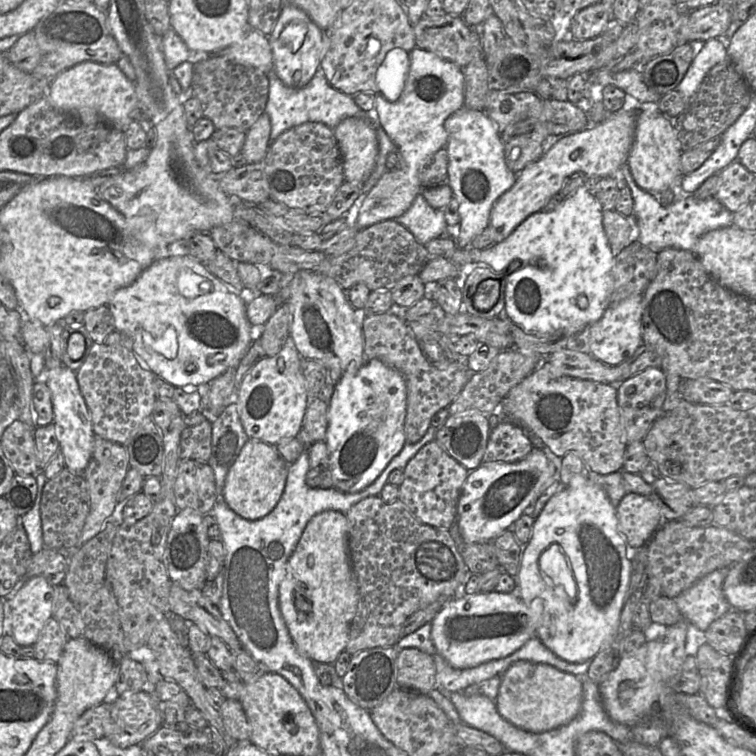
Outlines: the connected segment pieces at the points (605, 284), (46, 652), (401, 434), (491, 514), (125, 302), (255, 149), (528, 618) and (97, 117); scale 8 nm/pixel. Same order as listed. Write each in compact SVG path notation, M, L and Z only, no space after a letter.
M581 186L557 209L541 210L528 216L505 240L486 249L476 249L469 244L459 248L456 243L454 251L445 253L444 257L460 269L483 264L502 275L505 282L504 314L526 332L578 334L602 318L613 291L615 255L603 228L603 211L594 192Z
M51 617L34 644L35 659L58 662L68 642L68 636L60 623Z
M379 359L367 360L355 373L344 372L328 407L326 444L333 488L356 493L372 484L406 444L407 387L404 376Z
M543 446L535 447L524 459L515 463L482 463L477 469L469 472L459 497L456 526L460 535L468 543L491 542L502 532L511 529L526 510L557 480L558 461Z
M172 256L153 262L133 283L118 289L106 305L113 315L115 330L124 336L120 337L120 340L124 341L124 346L133 351L147 369L156 376L160 376L174 387L180 387L186 392L196 391L197 386L217 378L229 368L237 368L251 344L252 325L246 316L246 303L237 293L212 274L205 264L191 256Z
M264 112L246 134L241 154L247 164L254 164L264 160L271 145L270 133L270 117Z
M495 590L460 594L432 620L431 639L438 653L454 668L464 669L509 656L536 636L542 614L540 601L525 603L512 593Z
M81 62L60 74L51 82L47 98L59 111L73 114L84 124L105 122L126 131L133 121L131 111L138 105L135 84L119 69L117 64Z

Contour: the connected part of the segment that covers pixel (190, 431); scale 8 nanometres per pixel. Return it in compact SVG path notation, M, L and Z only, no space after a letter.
M199 409L184 418L180 436L179 459L208 462L212 451L212 423Z

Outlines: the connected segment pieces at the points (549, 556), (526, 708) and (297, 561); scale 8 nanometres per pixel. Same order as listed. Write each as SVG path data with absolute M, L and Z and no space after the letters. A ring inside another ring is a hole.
M557 544L547 548L539 559L539 568L544 576L550 578L556 590L574 592L576 582L573 576L570 562L562 549ZM565 586L565 587L564 587Z
M518 661L502 674L495 705L499 714L526 731L541 733L559 728L579 713L583 701L582 681L551 665Z
M322 511L307 523L279 586L279 609L298 651L312 661L335 663L347 646L358 601L349 559L346 514Z

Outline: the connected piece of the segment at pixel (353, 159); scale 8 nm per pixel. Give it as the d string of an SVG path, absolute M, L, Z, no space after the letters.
M348 117L334 128L334 133L343 160L345 181L364 183L378 155L374 125L363 118Z

